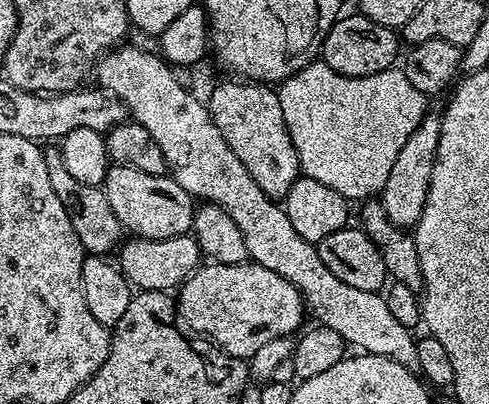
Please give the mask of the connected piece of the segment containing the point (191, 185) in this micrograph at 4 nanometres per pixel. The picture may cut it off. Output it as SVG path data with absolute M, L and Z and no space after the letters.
M119 46L105 54L96 64L97 86L110 92L126 107L133 122L144 125L148 134L160 145L170 178L180 185L195 200L209 201L223 207L236 221L240 237L244 237L246 254L251 260L272 273L280 273L302 294L305 310L315 315L321 326L340 333L351 348L367 355L388 357L404 369L417 372L416 345L418 339L409 327L400 325L388 310L385 298L377 291L355 289L328 273L315 244L304 241L292 221L288 221L285 206L279 200L270 199L256 181L244 169L244 161L228 149L220 129L216 129L210 116L209 106L202 103L177 79L175 68L171 67L161 54L153 50L141 51L138 47Z

